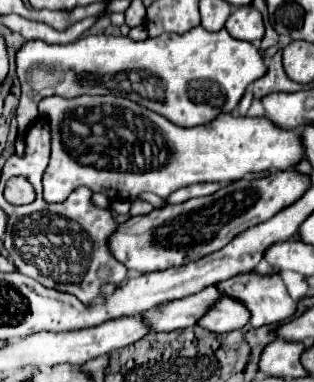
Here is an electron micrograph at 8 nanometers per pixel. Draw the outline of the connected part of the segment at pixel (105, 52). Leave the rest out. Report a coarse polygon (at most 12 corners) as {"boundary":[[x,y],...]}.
{"boundary":[[202,26],[142,42],[28,40],[20,134],[42,98],[124,96],[176,126],[232,112],[266,70]]}

